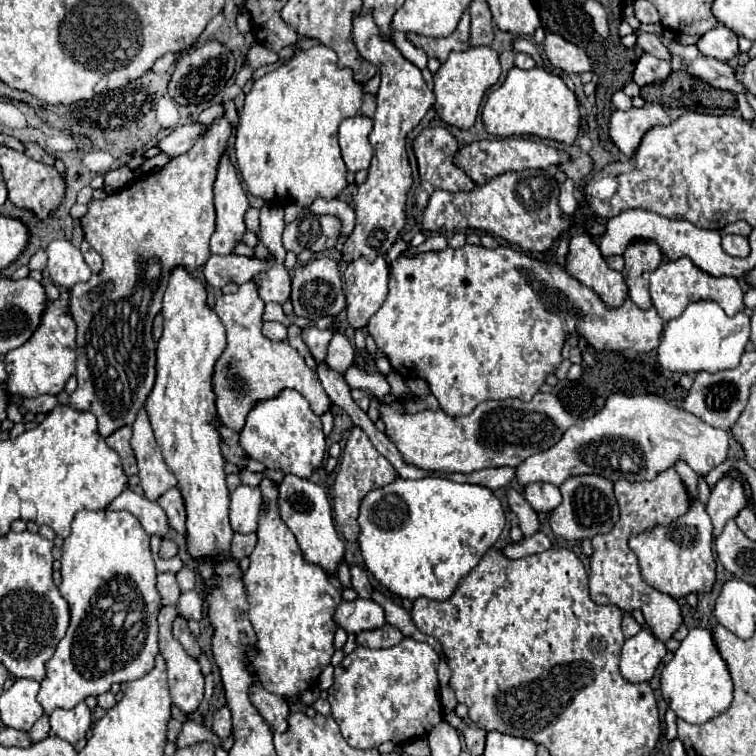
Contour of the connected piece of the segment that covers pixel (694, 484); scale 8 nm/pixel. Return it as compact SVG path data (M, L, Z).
M684 463L676 465L674 469L676 469L676 473L680 475L680 479L682 479L686 491L688 491L688 497L694 501L694 499L698 497L698 475L696 475L692 469L688 469L688 465L684 465Z

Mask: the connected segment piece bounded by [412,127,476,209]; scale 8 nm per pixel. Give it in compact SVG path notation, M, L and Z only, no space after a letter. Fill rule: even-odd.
M432 127L432 129L424 129L416 139L414 139L414 155L416 155L416 161L418 161L418 173L420 173L420 187L416 189L416 205L420 209L426 207L430 195L438 189L444 189L444 191L472 191L476 185L468 179L466 183L466 173L462 169L456 169L456 165L452 165L452 153L450 153L450 147L452 151L456 153L458 149L458 143L456 139L444 129L444 127Z

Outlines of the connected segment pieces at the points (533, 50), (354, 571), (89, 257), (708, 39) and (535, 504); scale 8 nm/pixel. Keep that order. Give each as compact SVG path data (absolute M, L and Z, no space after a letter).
M514 39L514 51L516 51L516 53L520 53L520 51L528 53L528 55L536 61L536 65L544 67L544 61L542 61L542 57L540 57L538 47L536 47L534 41L530 41L530 39Z
M350 565L350 575L352 575L352 587L354 587L354 591L358 593L358 597L370 599L374 589L372 589L372 585L370 585L370 581L368 581L366 571L364 571L360 565Z
M82 241L80 251L82 251L84 261L86 261L86 265L90 267L90 271L92 271L92 273L100 273L100 271L102 271L102 257L100 257L100 253L98 253L96 249L92 249L92 247L88 245L88 241Z
M718 25L700 37L696 47L706 57L714 57L718 61L730 61L734 55L738 55L738 35L728 27Z
M532 483L524 487L524 497L526 501L532 505L532 509L540 511L554 511L560 501L562 501L562 493L556 485L552 483Z

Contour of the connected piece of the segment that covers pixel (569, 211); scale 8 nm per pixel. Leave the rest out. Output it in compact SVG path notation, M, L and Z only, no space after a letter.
M566 179L560 187L560 209L562 215L572 219L576 215L576 199L574 199L574 183L570 179Z

